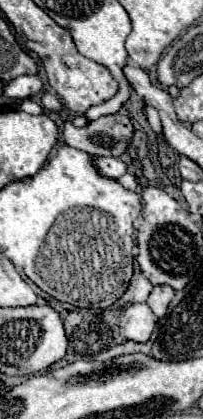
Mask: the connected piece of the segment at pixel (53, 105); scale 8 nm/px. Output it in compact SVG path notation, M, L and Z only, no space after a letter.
M45 91L45 93L43 93L43 97L41 97L41 105L47 111L56 113L61 112L61 101L55 93L51 93L51 91Z

